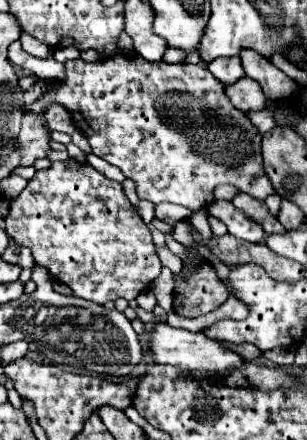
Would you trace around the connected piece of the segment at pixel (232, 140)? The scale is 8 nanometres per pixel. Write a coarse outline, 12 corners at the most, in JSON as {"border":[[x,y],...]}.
{"border":[[65,62],[19,166],[63,106],[141,200],[275,194],[261,134],[199,64]]}

